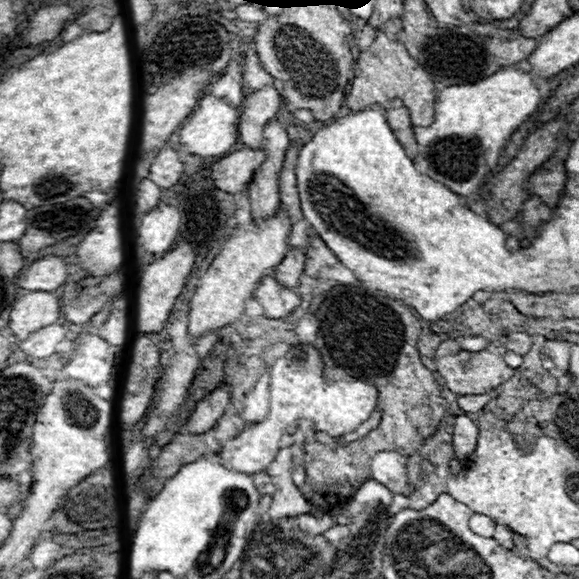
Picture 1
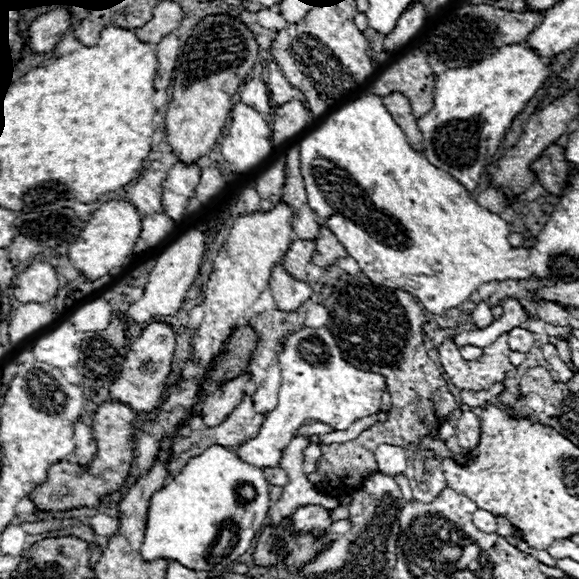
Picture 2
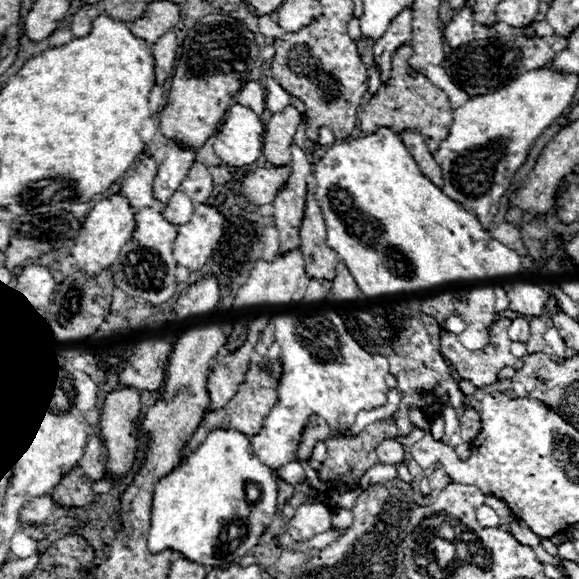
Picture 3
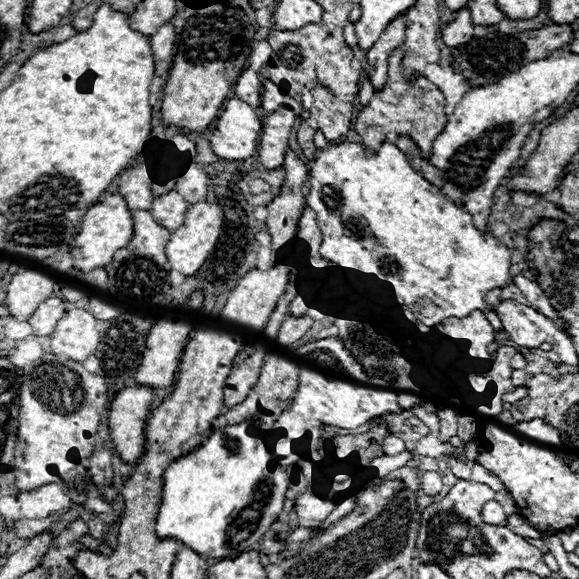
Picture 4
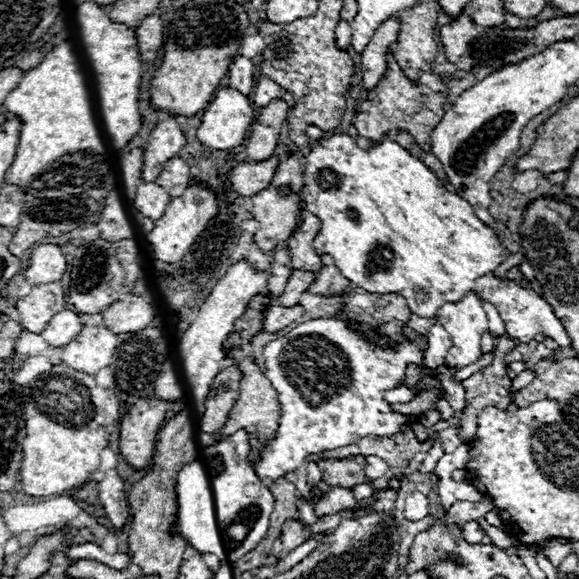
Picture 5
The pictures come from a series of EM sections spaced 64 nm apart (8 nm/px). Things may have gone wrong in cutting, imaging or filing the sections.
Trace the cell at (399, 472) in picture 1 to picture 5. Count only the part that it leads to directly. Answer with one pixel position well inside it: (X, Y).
(376, 468)

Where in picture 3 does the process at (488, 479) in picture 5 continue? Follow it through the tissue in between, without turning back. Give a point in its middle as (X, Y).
(551, 475)

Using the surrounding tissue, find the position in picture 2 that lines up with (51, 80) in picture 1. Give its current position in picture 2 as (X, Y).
(43, 96)

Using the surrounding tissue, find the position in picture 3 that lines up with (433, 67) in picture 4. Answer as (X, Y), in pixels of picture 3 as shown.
(438, 72)

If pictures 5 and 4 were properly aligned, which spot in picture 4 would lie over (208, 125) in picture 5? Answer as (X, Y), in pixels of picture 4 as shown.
(221, 132)

